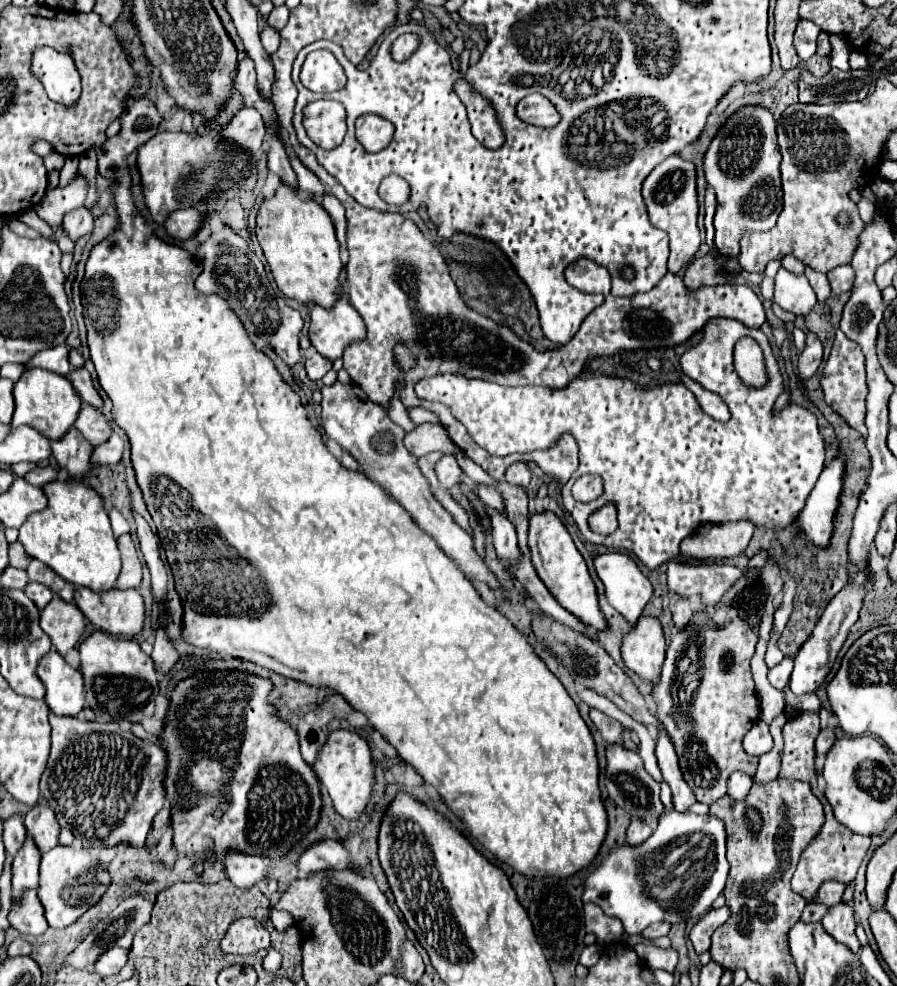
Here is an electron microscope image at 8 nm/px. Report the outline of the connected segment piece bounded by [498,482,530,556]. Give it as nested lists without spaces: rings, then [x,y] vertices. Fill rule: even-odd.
[[[498,484],[500,494],[504,496],[506,502],[506,516],[508,520],[514,524],[516,532],[518,532],[518,544],[520,544],[520,552],[524,556],[530,556],[530,548],[526,544],[526,532],[528,532],[528,496],[520,486],[512,486],[512,484]]]

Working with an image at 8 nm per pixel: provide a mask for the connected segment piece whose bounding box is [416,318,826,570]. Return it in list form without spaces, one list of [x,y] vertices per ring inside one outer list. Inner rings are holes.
[[[712,318],[702,328],[702,340],[688,348],[680,358],[681,369],[690,378],[702,384],[702,388],[716,392],[724,398],[730,408],[730,422],[722,424],[704,416],[702,408],[696,402],[696,396],[684,384],[660,384],[654,388],[642,388],[630,378],[618,376],[586,376],[574,378],[566,388],[554,390],[544,386],[524,386],[524,388],[508,388],[500,384],[492,384],[480,378],[464,378],[462,374],[436,374],[432,378],[424,378],[416,384],[416,394],[422,398],[426,392],[426,400],[446,404],[452,416],[466,426],[468,434],[474,434],[474,442],[488,450],[492,456],[510,456],[510,454],[528,454],[534,450],[548,450],[556,446],[562,434],[570,432],[580,450],[580,466],[570,476],[566,486],[562,488],[564,508],[572,514],[578,524],[582,536],[598,546],[626,548],[638,556],[638,560],[656,570],[664,562],[678,556],[678,546],[682,538],[692,534],[700,522],[710,524],[726,524],[748,520],[754,528],[764,530],[782,530],[792,526],[798,512],[804,508],[812,486],[816,484],[820,472],[824,470],[824,436],[818,432],[816,416],[798,404],[784,406],[778,414],[774,414],[774,402],[784,392],[784,380],[780,366],[772,354],[768,336],[760,328],[748,328],[742,322]],[[752,336],[760,348],[764,350],[764,360],[768,364],[770,382],[762,390],[748,388],[740,382],[732,366],[732,350],[738,338]],[[582,474],[598,474],[604,480],[604,496],[594,502],[576,502],[570,494],[570,488],[576,478]],[[608,500],[616,502],[618,508],[618,530],[602,536],[590,530],[588,518],[598,508],[602,508]]]

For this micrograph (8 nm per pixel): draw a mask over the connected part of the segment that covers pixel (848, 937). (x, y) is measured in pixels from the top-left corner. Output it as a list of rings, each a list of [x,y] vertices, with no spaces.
[[[850,904],[832,906],[830,912],[822,918],[822,926],[836,942],[846,944],[854,954],[860,950],[860,942],[854,934],[856,918],[854,918],[854,910]]]

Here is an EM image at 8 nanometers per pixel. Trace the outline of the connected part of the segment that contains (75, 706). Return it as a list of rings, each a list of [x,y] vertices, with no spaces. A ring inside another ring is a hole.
[[[52,648],[36,670],[46,688],[46,704],[54,714],[76,716],[84,708],[82,674]]]

